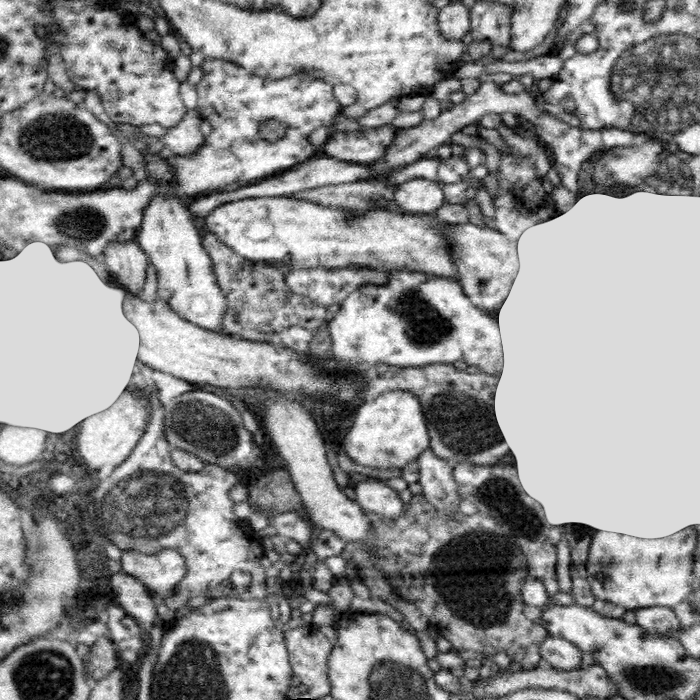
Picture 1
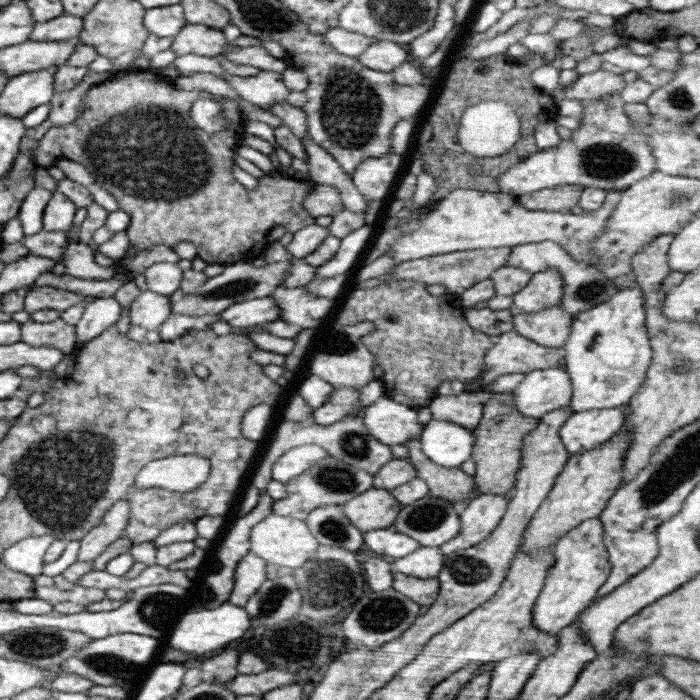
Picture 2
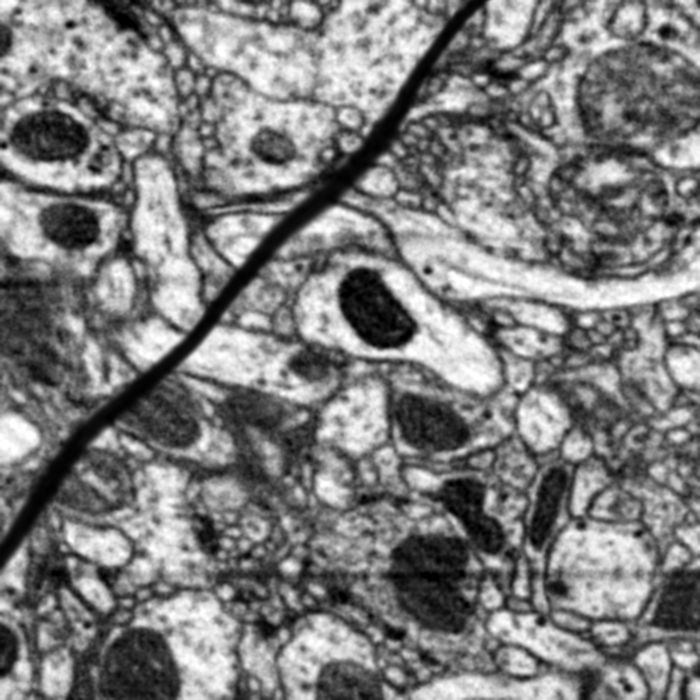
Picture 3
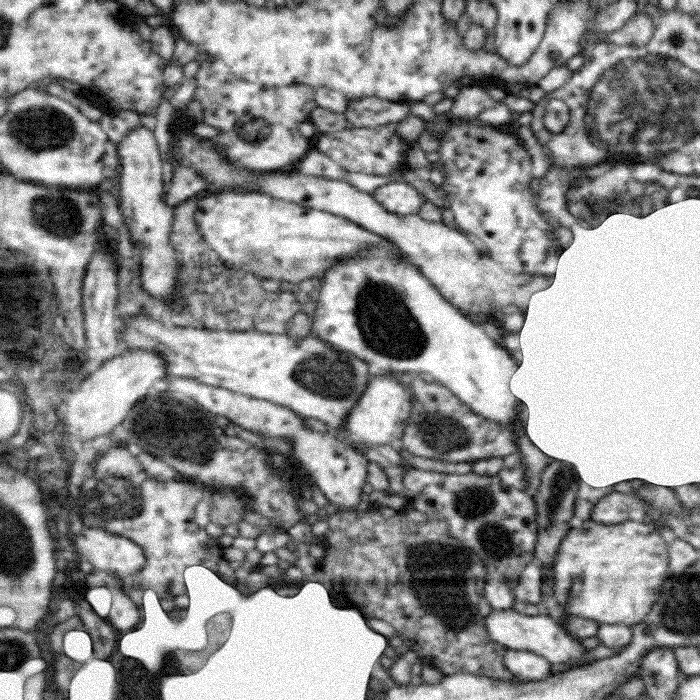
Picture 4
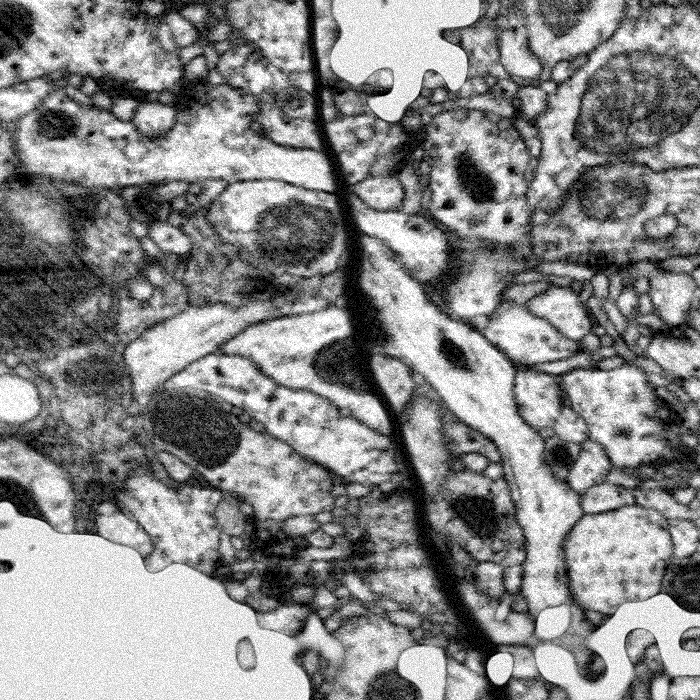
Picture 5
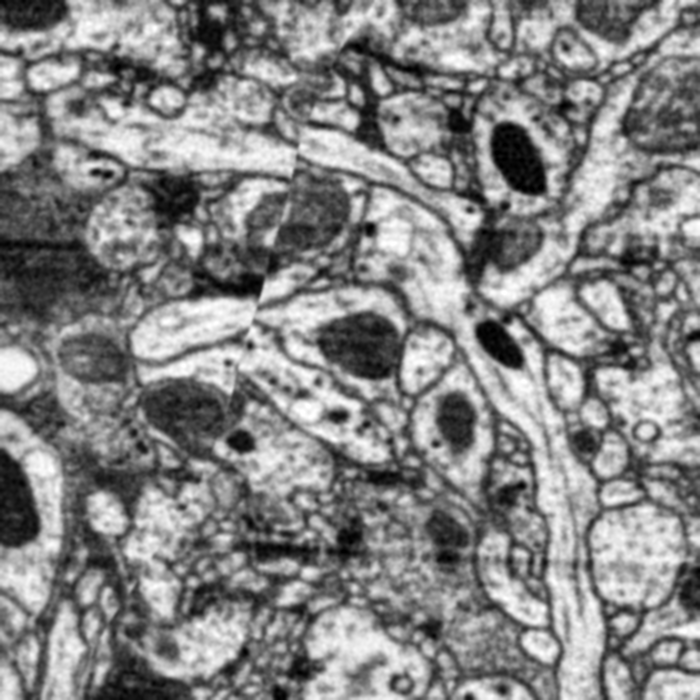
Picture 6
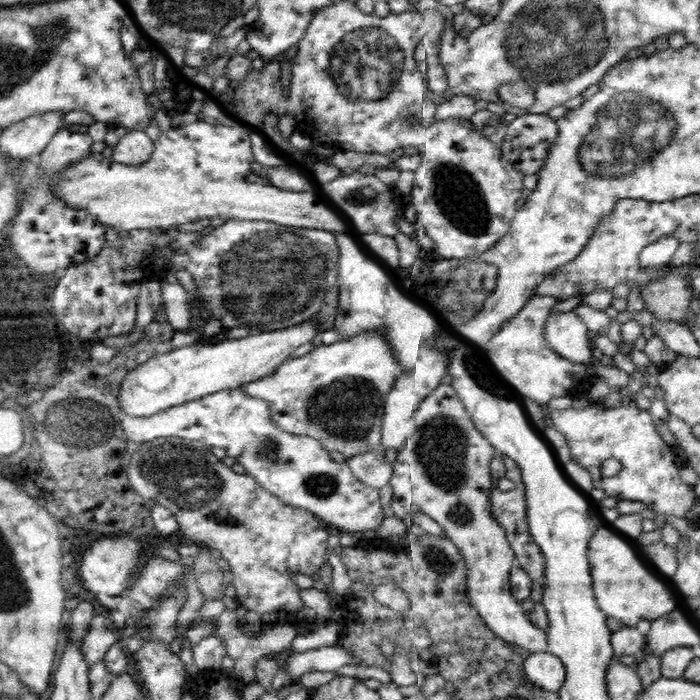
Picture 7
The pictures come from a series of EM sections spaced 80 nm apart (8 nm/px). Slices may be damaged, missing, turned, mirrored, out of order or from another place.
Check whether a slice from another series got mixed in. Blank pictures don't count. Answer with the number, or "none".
2

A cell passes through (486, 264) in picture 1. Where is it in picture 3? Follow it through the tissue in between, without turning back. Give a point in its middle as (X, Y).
(458, 270)

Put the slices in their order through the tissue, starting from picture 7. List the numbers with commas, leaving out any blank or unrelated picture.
7, 6, 5, 4, 3, 1

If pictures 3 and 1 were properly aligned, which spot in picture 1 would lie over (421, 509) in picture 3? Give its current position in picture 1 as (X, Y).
(464, 506)

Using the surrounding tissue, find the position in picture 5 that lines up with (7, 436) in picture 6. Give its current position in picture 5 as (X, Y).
(17, 462)

